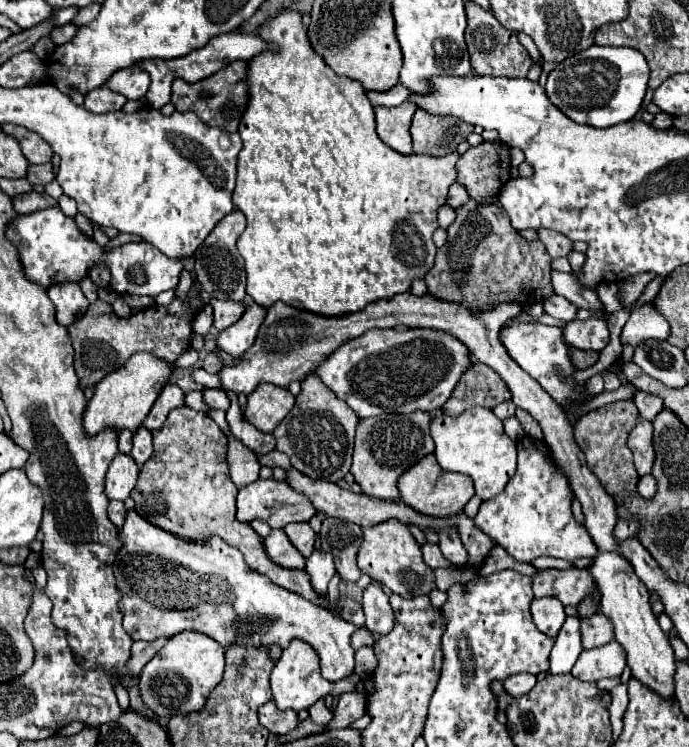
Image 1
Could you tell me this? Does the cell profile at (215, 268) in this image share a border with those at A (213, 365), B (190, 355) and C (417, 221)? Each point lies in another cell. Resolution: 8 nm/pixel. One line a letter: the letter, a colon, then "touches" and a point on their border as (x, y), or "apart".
A: apart
B: apart
C: touches (239, 251)

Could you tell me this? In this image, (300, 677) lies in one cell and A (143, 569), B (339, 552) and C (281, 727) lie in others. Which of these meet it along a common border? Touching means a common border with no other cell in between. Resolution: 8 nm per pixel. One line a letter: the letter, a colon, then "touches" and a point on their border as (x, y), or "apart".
A: touches (319, 660)
B: apart
C: touches (283, 709)

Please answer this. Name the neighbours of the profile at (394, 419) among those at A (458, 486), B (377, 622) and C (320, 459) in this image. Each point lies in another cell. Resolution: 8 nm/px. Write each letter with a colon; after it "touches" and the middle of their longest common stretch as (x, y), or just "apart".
A: touches (406, 470)
B: apart
C: touches (353, 445)

